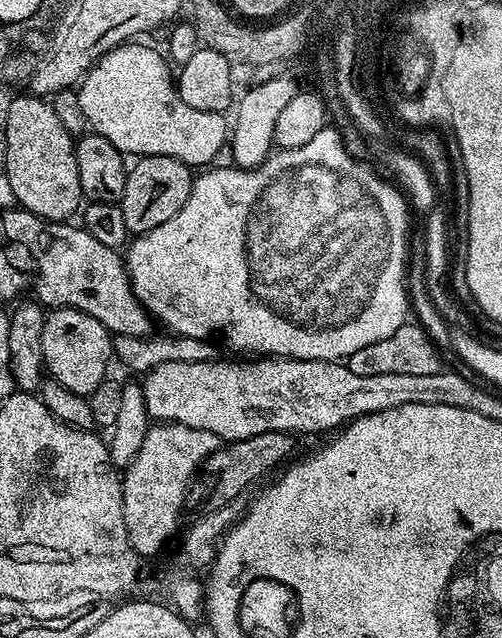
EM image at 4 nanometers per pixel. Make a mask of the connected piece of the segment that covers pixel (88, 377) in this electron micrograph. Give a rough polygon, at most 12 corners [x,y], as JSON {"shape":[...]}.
{"shape":[[79,309],[43,325],[48,378],[86,397],[114,362],[113,336]]}

